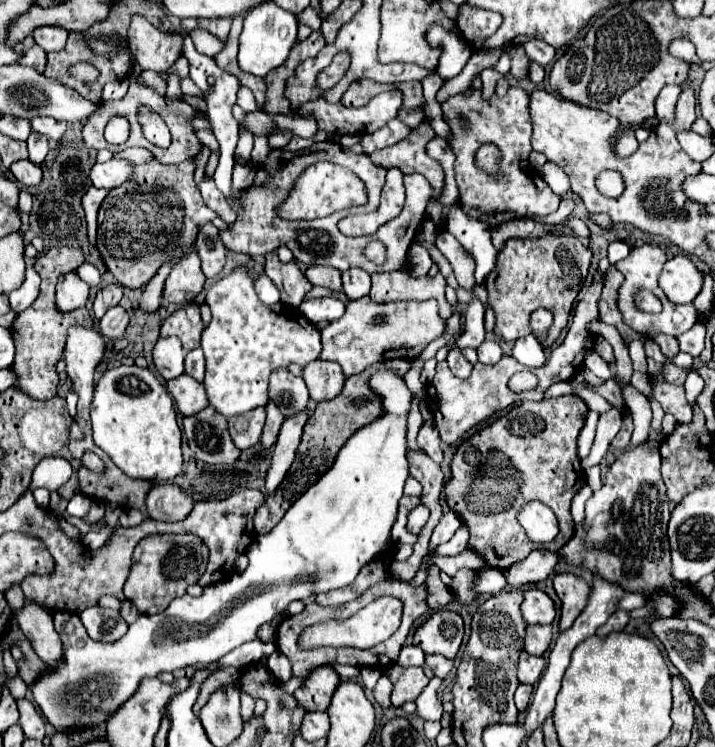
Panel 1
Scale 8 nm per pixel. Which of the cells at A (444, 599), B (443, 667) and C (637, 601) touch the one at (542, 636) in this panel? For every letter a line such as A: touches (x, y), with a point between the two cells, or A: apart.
A: apart
B: apart
C: apart

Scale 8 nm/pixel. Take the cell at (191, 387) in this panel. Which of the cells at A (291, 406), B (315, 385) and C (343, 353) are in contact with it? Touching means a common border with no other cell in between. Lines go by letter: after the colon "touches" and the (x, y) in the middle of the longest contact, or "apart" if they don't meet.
A: apart
B: apart
C: apart

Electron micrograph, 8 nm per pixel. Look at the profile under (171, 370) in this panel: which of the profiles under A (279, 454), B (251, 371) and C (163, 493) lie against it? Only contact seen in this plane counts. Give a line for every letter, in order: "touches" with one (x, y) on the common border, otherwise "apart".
A: apart
B: apart
C: apart

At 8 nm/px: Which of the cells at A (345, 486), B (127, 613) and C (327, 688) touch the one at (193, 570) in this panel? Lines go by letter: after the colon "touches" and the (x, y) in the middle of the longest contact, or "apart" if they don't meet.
A: touches (165, 609)
B: touches (133, 604)
C: apart

